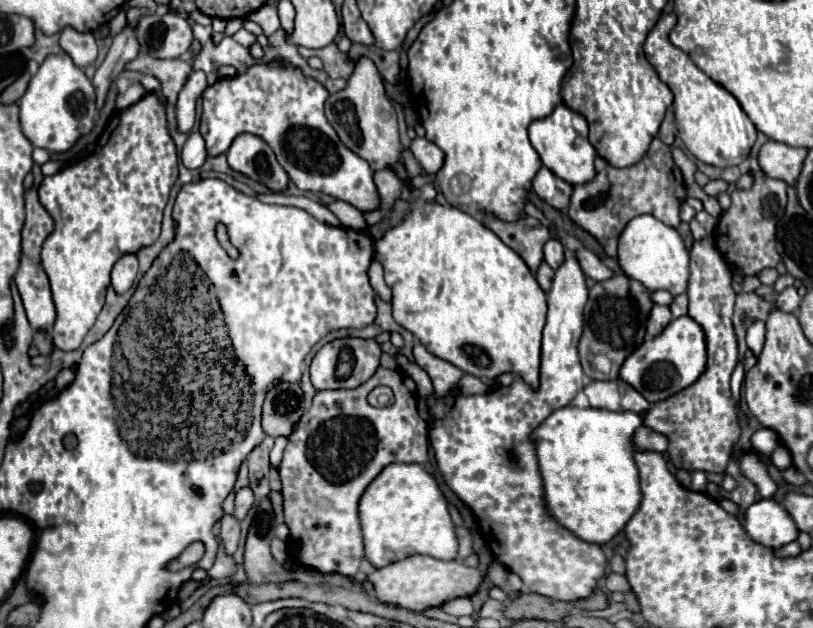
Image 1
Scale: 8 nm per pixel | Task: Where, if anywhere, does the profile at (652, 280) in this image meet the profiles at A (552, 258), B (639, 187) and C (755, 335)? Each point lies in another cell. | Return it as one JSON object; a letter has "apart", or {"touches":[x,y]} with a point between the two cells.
{"A":"apart","B":{"touches":[638,216]},"C":"apart"}

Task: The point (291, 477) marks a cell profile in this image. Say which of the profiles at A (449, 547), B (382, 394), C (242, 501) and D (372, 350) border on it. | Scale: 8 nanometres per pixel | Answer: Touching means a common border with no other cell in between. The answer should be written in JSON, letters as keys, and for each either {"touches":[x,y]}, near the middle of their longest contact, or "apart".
{"A":{"touches":[365,491]},"B":{"touches":[383,405]},"C":"apart","D":{"touches":[351,388]}}

